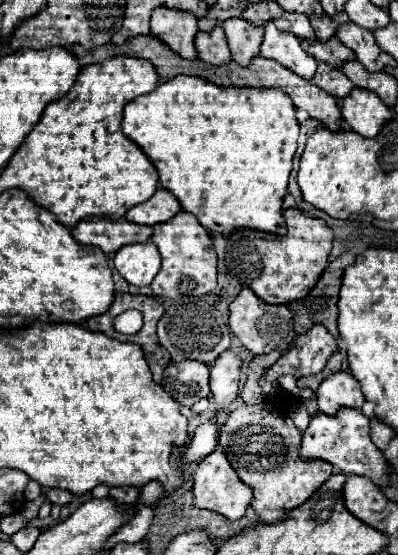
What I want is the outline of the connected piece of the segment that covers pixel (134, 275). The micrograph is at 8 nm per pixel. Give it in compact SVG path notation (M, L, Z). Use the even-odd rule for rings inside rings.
M152 241L132 243L116 253L114 267L130 285L144 287L152 283L160 269L160 253Z

